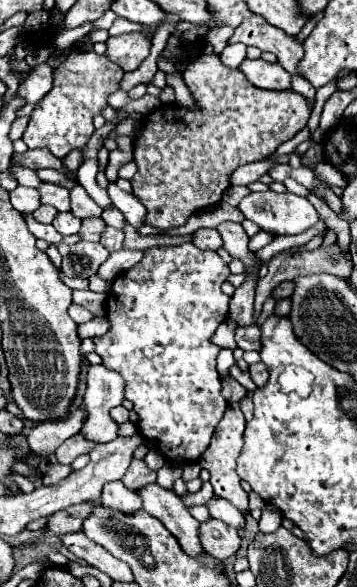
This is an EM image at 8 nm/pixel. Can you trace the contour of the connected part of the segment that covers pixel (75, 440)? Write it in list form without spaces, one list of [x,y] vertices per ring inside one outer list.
[[[78,431],[76,435],[72,435],[70,439],[66,439],[58,449],[56,449],[56,457],[60,463],[70,465],[78,455],[88,455],[96,445],[92,445],[92,441],[84,441],[84,435]]]

